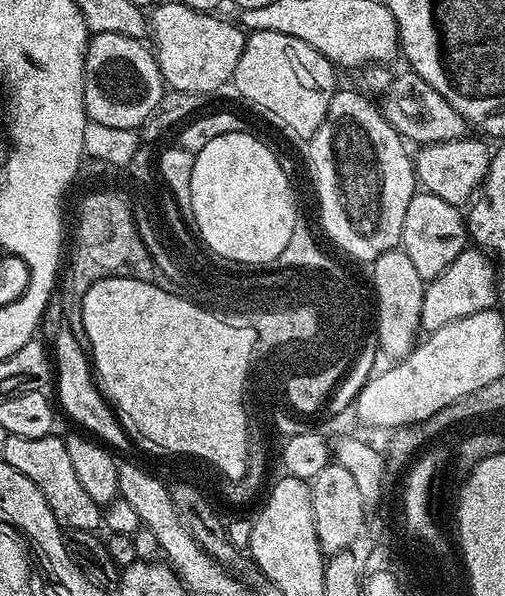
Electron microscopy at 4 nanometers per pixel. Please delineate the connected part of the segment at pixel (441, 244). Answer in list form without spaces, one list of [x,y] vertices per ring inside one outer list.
[[[421,189],[411,197],[407,205],[407,214],[403,217],[403,233],[400,250],[411,257],[411,265],[415,265],[419,277],[426,281],[439,277],[455,257],[467,246],[467,219],[462,208],[443,201],[443,197],[435,197],[430,191]]]

